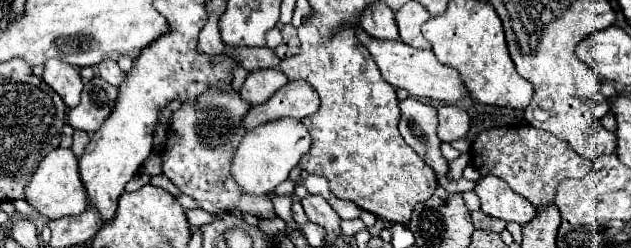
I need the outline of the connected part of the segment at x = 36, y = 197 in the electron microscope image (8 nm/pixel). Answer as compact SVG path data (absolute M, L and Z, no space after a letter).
M54 149L44 157L44 161L38 165L38 171L32 175L28 187L26 187L26 201L36 207L44 217L48 219L60 219L66 215L78 215L86 209L88 197L84 183L80 179L78 171L78 157L72 153L72 149Z

